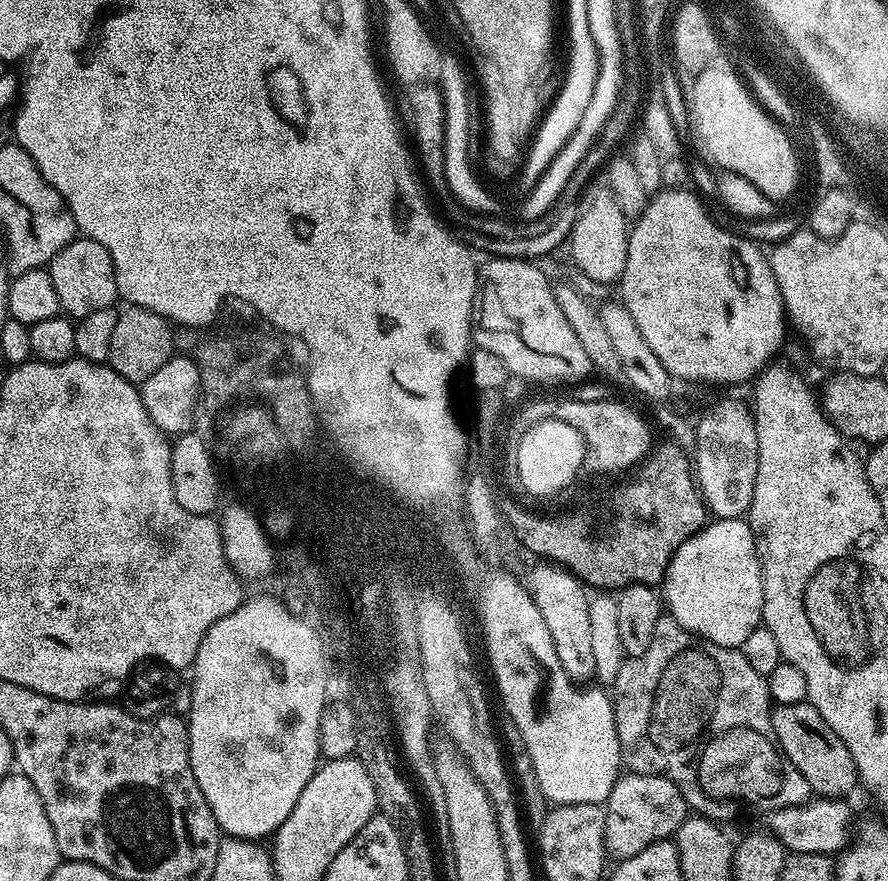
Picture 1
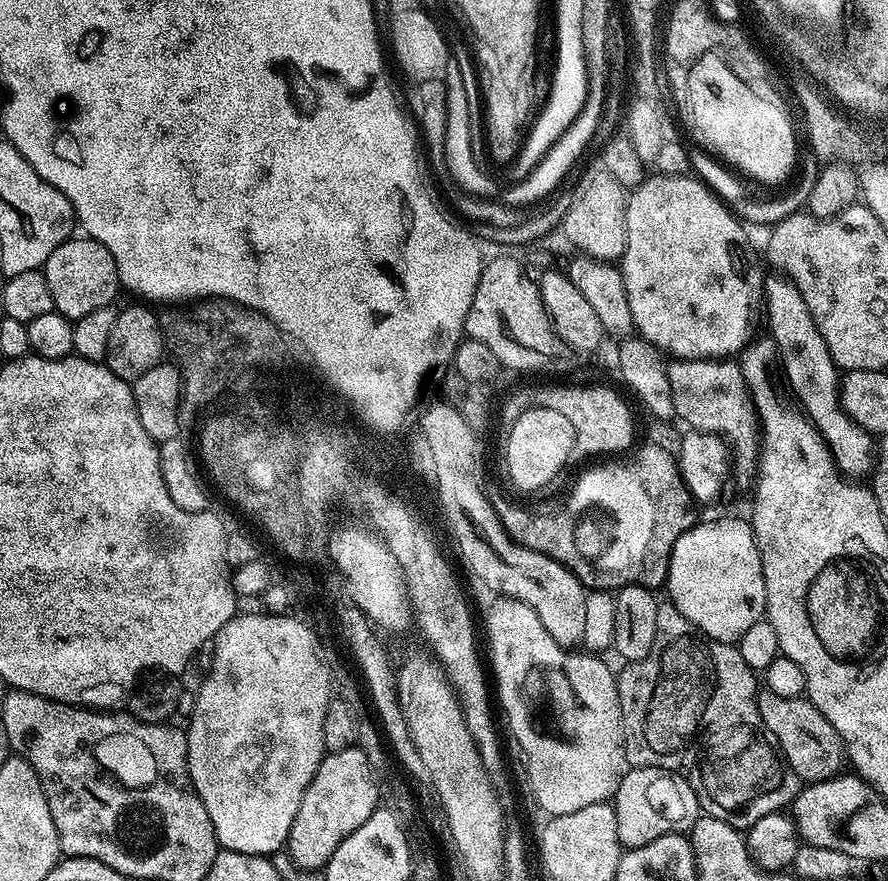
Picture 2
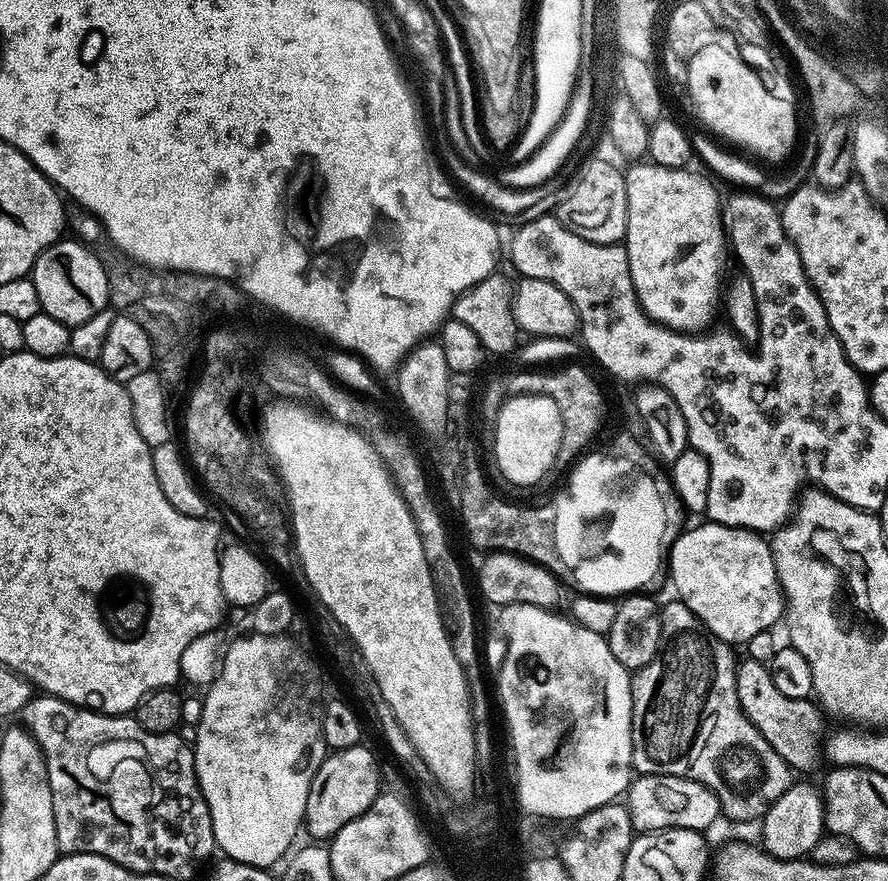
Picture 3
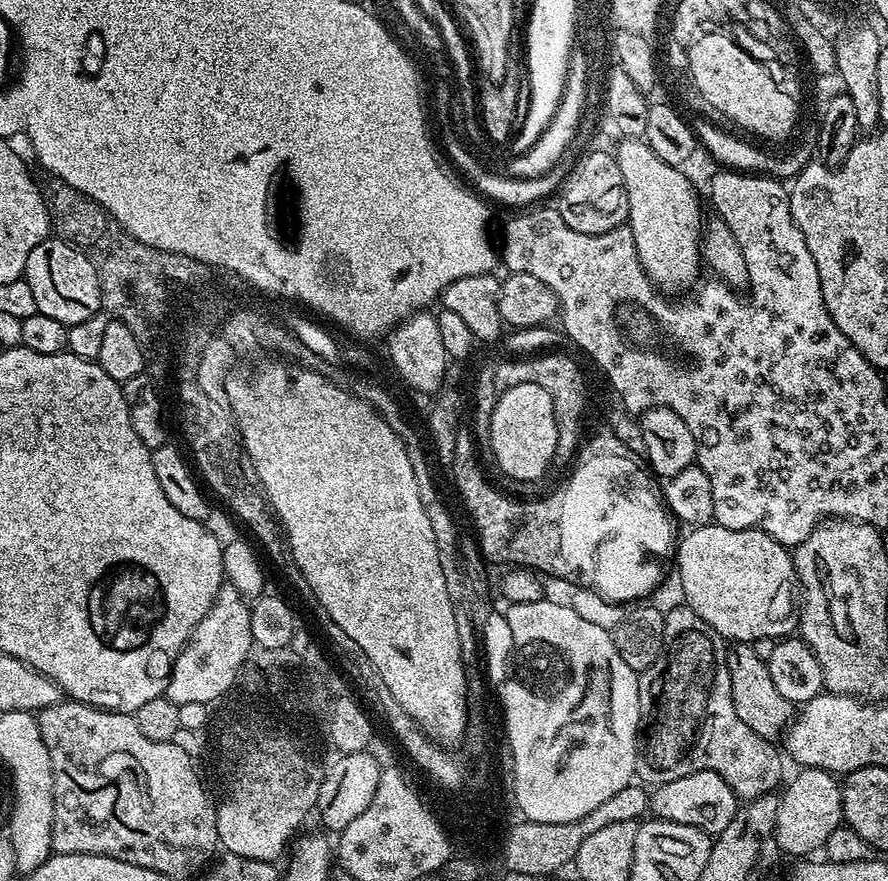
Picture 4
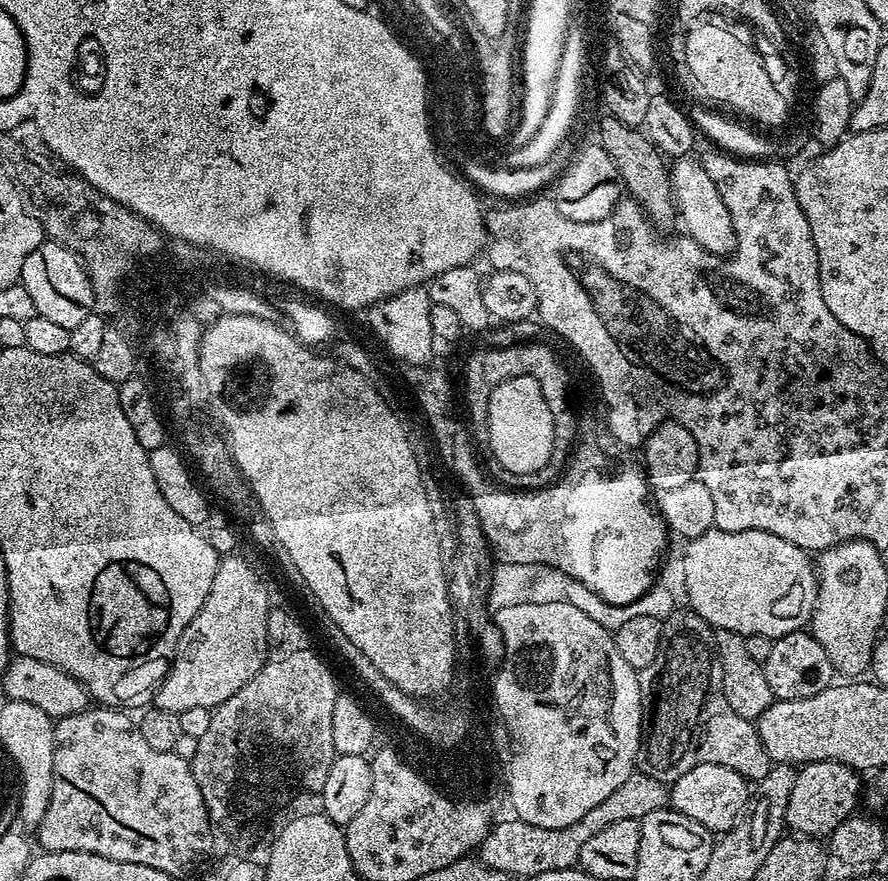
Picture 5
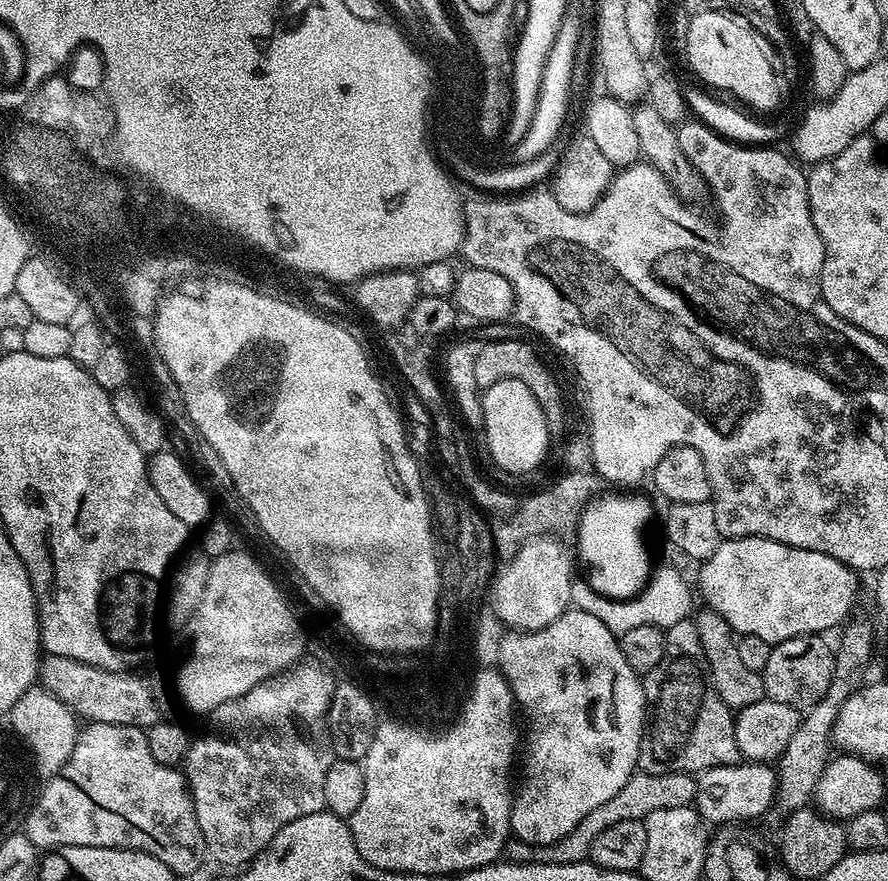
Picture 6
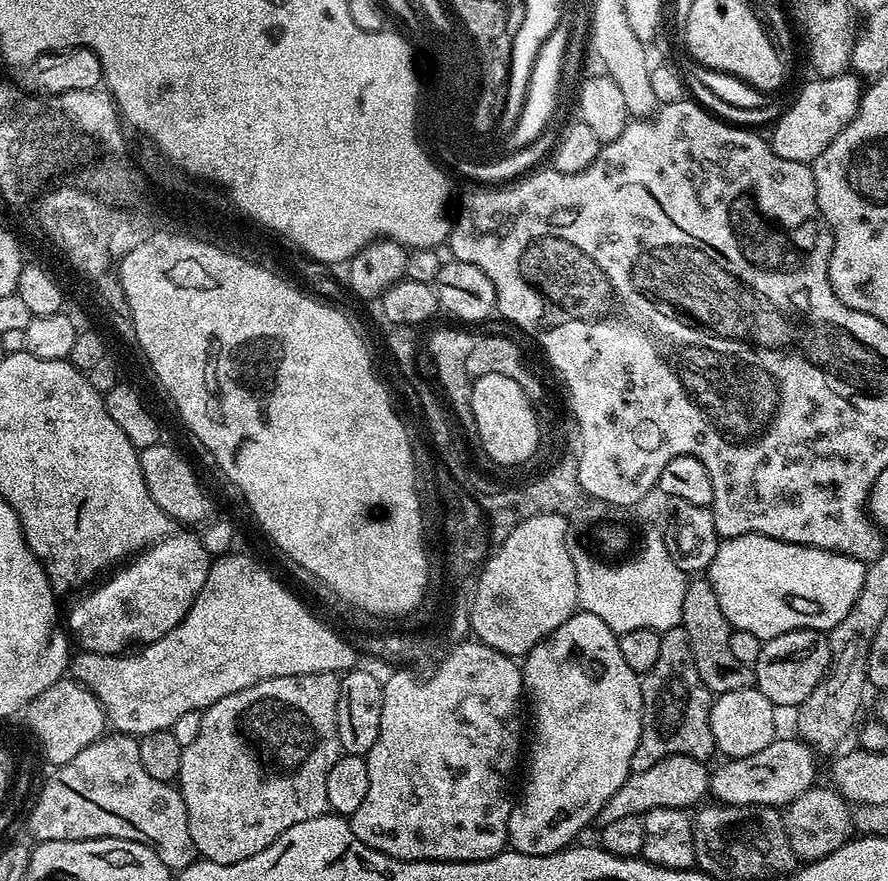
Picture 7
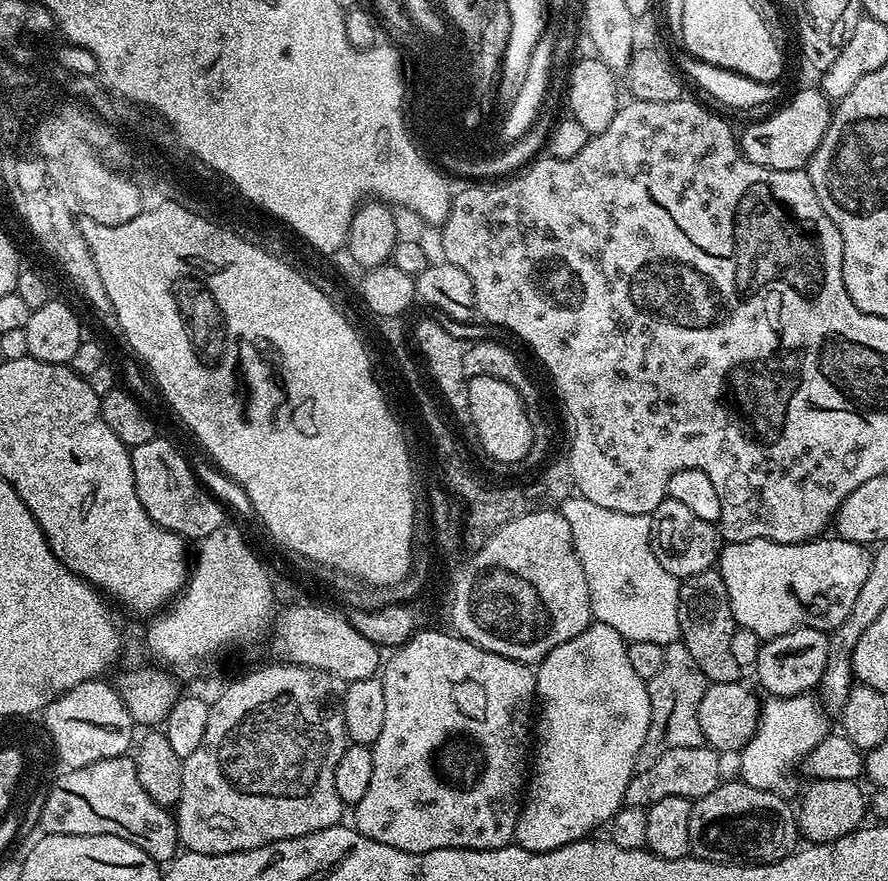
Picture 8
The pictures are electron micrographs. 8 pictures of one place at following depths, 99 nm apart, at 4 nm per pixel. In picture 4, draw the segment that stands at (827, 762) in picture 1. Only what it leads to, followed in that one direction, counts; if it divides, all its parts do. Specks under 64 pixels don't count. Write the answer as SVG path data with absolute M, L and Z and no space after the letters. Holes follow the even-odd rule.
M736 642L728 648L726 670L730 670L730 698L734 698L734 714L738 714L738 718L742 718L742 722L764 740L775 741L783 737L794 719L794 706L778 694L767 663L755 656L751 643Z

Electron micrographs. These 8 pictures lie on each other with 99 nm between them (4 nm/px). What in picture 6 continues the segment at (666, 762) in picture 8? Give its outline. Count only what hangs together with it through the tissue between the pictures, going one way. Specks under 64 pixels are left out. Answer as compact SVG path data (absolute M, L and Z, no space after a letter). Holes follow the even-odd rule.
M637 771L632 777L624 782L622 787L617 788L616 793L606 798L606 802L599 804L595 810L584 813L582 822L578 822L578 826L574 826L574 830L570 830L570 834L566 834L562 838L558 838L558 842L553 844L527 844L521 840L513 839L507 845L506 856L513 864L583 864L588 860L588 851L594 842L594 838L598 838L598 834L602 834L602 830L616 825L618 822L630 822L631 820L644 821L647 816L654 814L654 810L670 810L671 808L689 807L696 799L696 781L687 772L671 772L670 774L650 774L649 772Z

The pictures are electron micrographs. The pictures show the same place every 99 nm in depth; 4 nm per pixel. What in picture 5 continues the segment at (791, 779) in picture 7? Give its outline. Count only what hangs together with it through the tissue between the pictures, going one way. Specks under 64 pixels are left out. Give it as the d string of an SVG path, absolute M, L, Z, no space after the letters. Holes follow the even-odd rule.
M699 764L688 772L680 772L677 777L677 780L674 781L675 779L673 779L670 784L670 807L672 811L681 812L686 814L686 818L694 818L698 822L702 822L702 826L706 826L708 831L713 834L727 832L739 820L741 812L744 811L744 805L748 803L750 795L749 781L726 766Z

